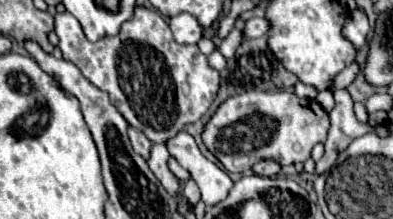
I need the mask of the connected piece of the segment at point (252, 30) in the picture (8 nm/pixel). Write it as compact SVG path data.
M254 17L254 19L248 19L244 29L242 29L242 37L244 39L256 39L256 37L262 37L266 35L270 29L268 21L264 17Z

